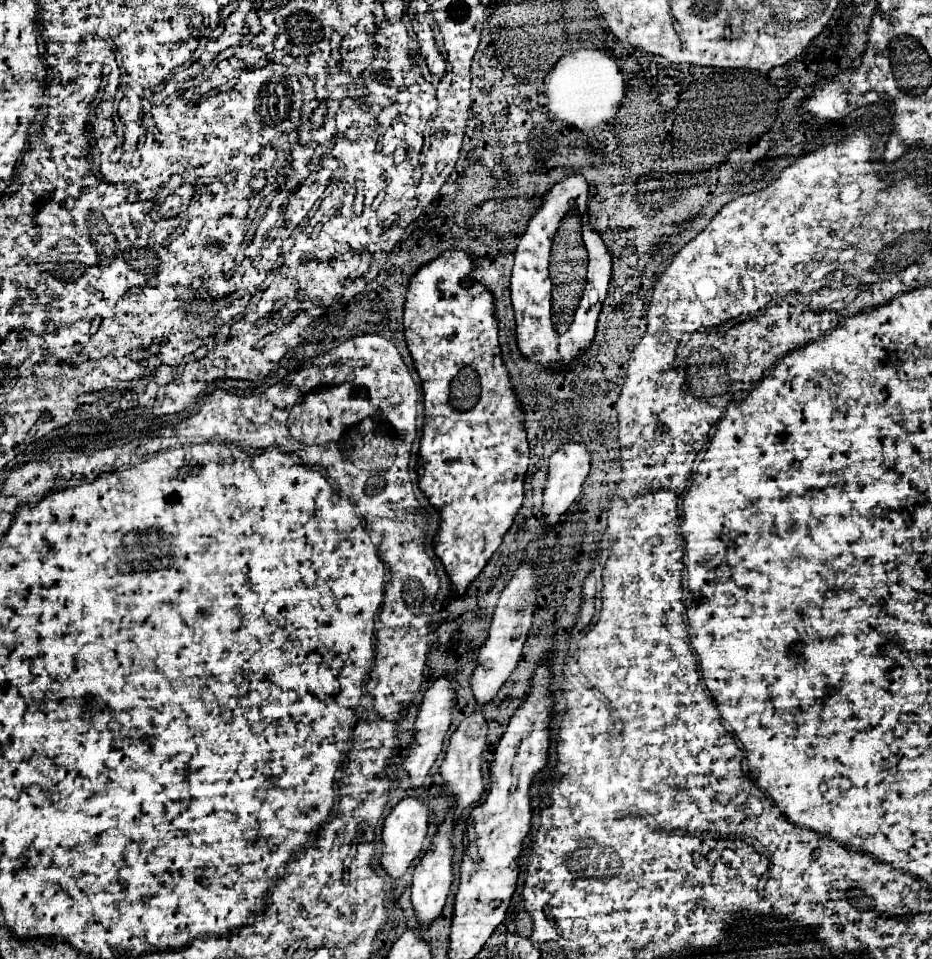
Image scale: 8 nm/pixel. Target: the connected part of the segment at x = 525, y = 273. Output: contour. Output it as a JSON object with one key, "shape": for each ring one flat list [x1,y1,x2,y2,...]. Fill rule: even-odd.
{"shape":[[582,174,564,176,548,192,542,194,540,206,532,214,526,232,516,248,516,260,512,268,512,306,516,314,516,338,518,348,526,358,540,362,544,366,554,366,558,362,568,362,576,358,594,338,596,322,602,302,608,292,608,282,612,274,610,252,600,238,600,232,588,224,588,192,590,186],[572,298,578,298,574,310,568,310]]}

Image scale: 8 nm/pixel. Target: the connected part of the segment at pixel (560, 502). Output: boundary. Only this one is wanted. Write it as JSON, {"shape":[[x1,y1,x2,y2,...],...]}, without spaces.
{"shape":[[566,442,550,458,548,484,544,488,542,512,546,522,554,526,558,518,580,494,580,486,590,470,590,452,584,442]]}

